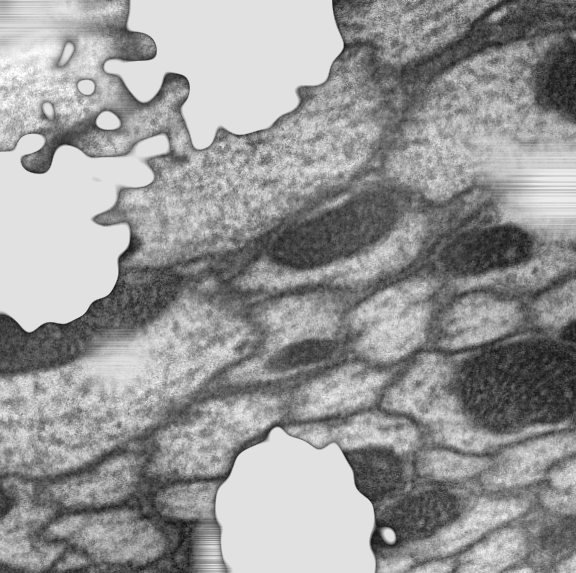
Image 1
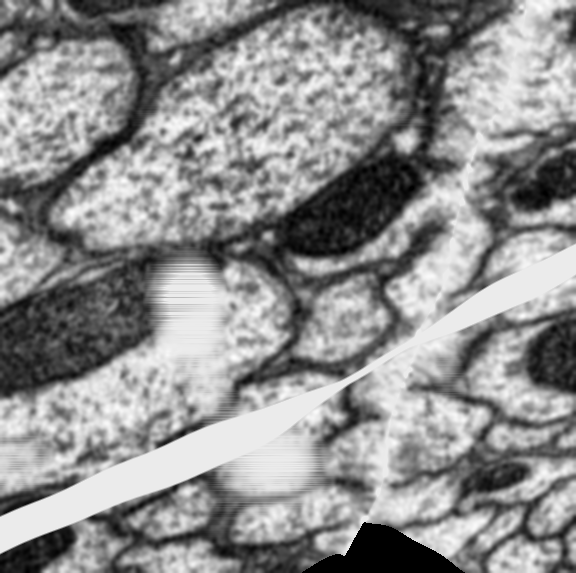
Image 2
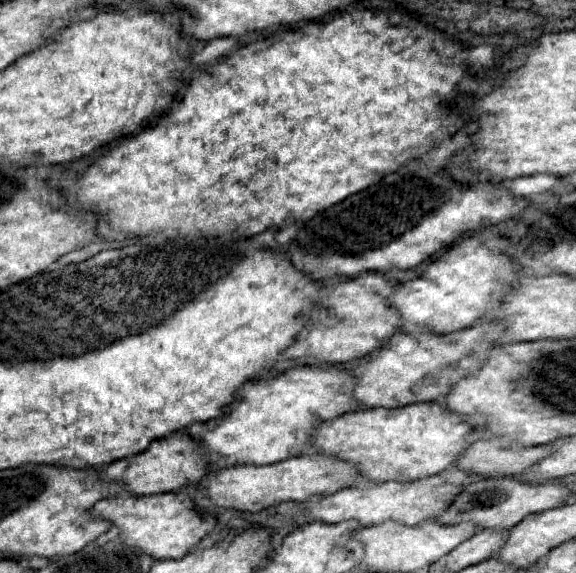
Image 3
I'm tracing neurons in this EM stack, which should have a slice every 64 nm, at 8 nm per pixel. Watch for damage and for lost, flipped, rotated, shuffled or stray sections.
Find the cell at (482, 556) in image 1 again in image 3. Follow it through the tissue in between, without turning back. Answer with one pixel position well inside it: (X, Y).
(532, 541)

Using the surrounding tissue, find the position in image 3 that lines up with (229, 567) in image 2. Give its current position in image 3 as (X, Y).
(193, 530)

